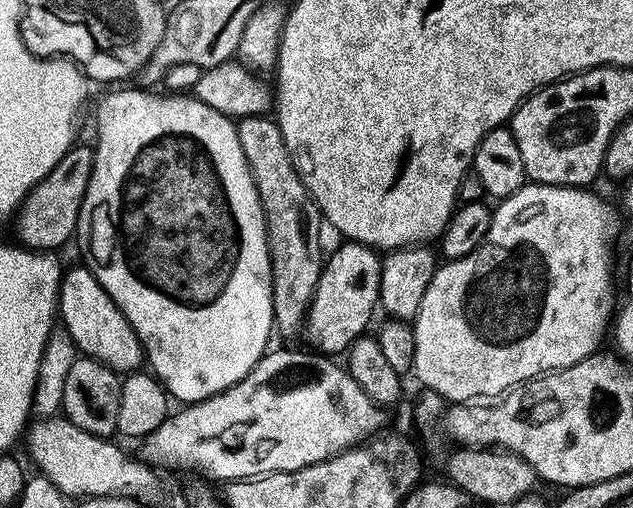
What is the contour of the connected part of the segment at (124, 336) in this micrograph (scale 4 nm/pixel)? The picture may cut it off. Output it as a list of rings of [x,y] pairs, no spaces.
[[[87,266],[72,267],[63,272],[58,296],[58,319],[64,322],[63,330],[72,338],[77,352],[102,362],[117,373],[132,373],[139,363],[145,362],[144,347],[134,333],[130,321],[118,309],[118,305],[102,289]]]

